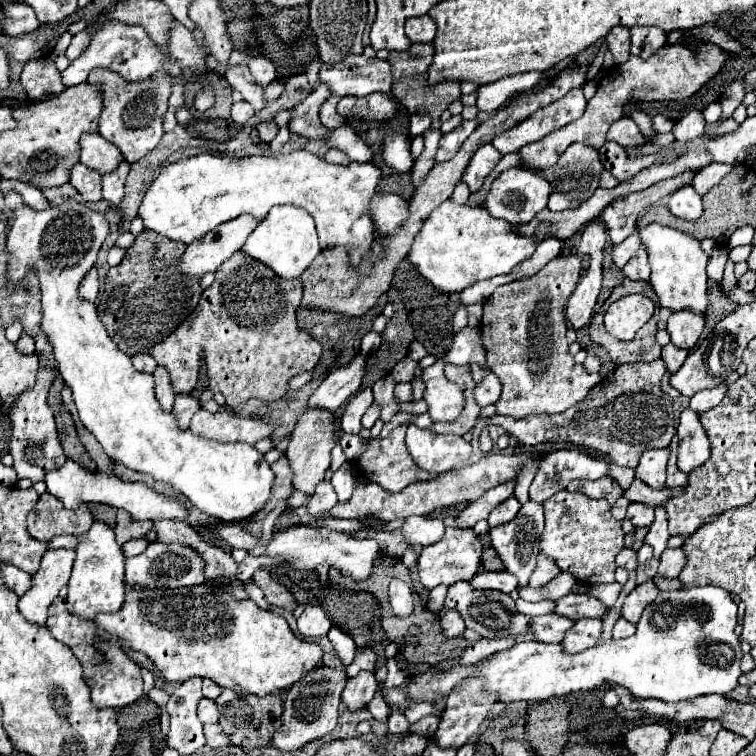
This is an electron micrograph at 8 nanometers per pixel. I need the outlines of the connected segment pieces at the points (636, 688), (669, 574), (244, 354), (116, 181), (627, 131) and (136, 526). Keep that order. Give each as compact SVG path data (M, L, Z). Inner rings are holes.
M697 586L697 588L681 588L681 590L663 590L659 596L643 610L643 616L639 618L637 632L631 638L615 640L613 644L603 644L589 648L581 654L563 654L559 644L541 644L541 642L519 642L513 648L495 654L489 662L485 662L481 668L475 666L453 666L447 672L433 674L433 668L427 670L421 676L415 676L407 682L405 688L393 688L385 690L381 688L383 698L387 700L389 708L405 708L405 698L411 698L415 702L431 702L435 694L449 694L453 686L457 686L467 676L481 674L485 678L485 688L497 692L501 702L515 702L515 700L527 700L527 702L541 702L549 700L553 696L565 696L579 690L593 690L601 686L603 682L615 682L627 688L633 696L639 698L657 698L665 702L679 702L689 700L695 696L705 694L727 694L739 686L737 678L741 676L741 646L735 636L737 626L737 604L731 600L727 590L719 590L717 586Z
M667 548L661 554L661 564L655 576L661 578L677 578L685 566L685 552L681 548Z
M239 250L217 268L215 282L201 294L197 308L167 340L163 340L151 350L151 356L157 360L159 366L167 368L175 394L189 394L195 388L199 374L191 376L185 372L185 348L199 348L209 380L209 390L221 392L229 408L245 404L251 398L263 402L279 400L287 394L287 380L295 374L313 370L321 358L321 344L297 326L295 312L301 302L301 294L303 286L299 280L277 278L277 274L269 270L269 266L249 258Z
M121 162L117 166L117 170L109 172L109 174L103 174L101 176L101 186L103 186L103 198L117 204L121 198L123 198L123 182L125 182L125 176L129 172L129 164L127 162Z
M623 116L611 124L611 128L607 132L607 140L613 140L613 142L621 144L623 148L631 148L631 146L643 144L643 134L639 132L637 124L629 116Z
M117 510L117 524L115 524L115 536L117 544L123 546L129 540L143 538L151 530L151 520L137 520L125 510Z

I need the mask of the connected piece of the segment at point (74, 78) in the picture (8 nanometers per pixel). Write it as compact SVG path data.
M95 16L93 22L89 22L87 26L91 40L89 46L81 52L81 56L77 60L73 60L67 70L61 72L63 84L65 86L73 86L73 84L81 84L87 82L87 76L95 70L95 68L105 68L111 70L115 74L119 74L121 78L125 78L127 82L141 82L151 78L155 72L163 70L173 78L183 78L185 70L181 68L181 64L173 58L165 58L163 50L151 40L151 36L145 32L143 26L139 24L125 24L121 20L115 18L103 18L103 16Z

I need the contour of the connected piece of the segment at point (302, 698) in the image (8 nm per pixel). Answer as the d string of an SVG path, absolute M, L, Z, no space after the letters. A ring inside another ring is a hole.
M319 666L305 674L299 682L295 682L285 692L285 710L283 710L283 726L273 736L273 746L283 752L293 752L303 744L329 734L337 724L337 708L341 702L341 692L347 684L345 668L329 668Z

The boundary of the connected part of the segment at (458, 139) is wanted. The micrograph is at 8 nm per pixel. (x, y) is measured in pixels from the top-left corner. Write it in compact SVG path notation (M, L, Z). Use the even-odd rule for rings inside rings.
M477 118L463 120L461 126L451 130L449 134L443 134L441 142L439 142L439 150L437 150L435 162L445 162L445 160L453 158L453 154L457 154L457 150L461 148L461 142L465 142L465 138L477 128L477 124L479 124Z

